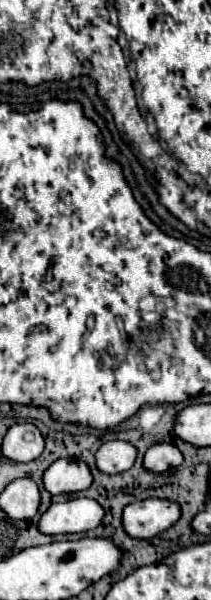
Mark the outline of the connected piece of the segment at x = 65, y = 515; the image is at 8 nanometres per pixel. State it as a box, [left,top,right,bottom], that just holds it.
[37,499,103,535]

